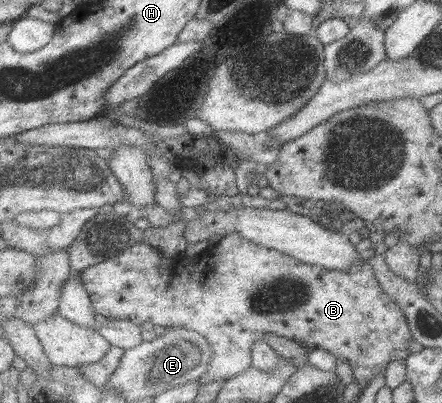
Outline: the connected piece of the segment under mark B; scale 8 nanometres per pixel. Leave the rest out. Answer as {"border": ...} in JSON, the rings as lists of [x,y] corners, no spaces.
{"border":[[[231,234],[216,244],[210,244],[194,258],[194,264],[182,264],[182,268],[166,268],[160,272],[158,249],[142,240],[136,241],[120,256],[83,271],[83,283],[100,315],[110,319],[128,319],[139,325],[151,322],[166,329],[189,328],[203,334],[214,351],[210,368],[200,379],[204,386],[212,382],[222,384],[248,371],[253,366],[253,346],[264,341],[267,334],[279,334],[305,348],[321,348],[347,360],[359,383],[372,382],[380,372],[387,370],[390,362],[407,360],[412,354],[410,344],[413,334],[408,319],[395,299],[384,292],[368,260],[348,270],[328,269],[260,246],[241,234]]]}

